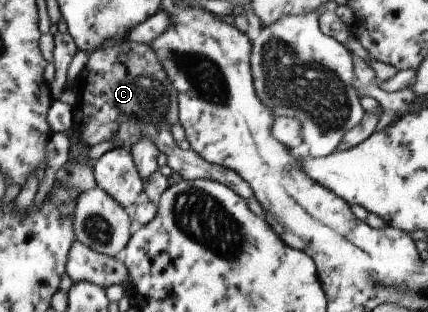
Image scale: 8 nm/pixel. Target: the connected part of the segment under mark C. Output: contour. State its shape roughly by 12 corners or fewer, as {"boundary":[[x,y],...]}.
{"boundary":[[150,43],[95,50],[70,90],[87,146],[149,137],[182,179],[245,200],[236,171],[177,146],[179,93]]}

